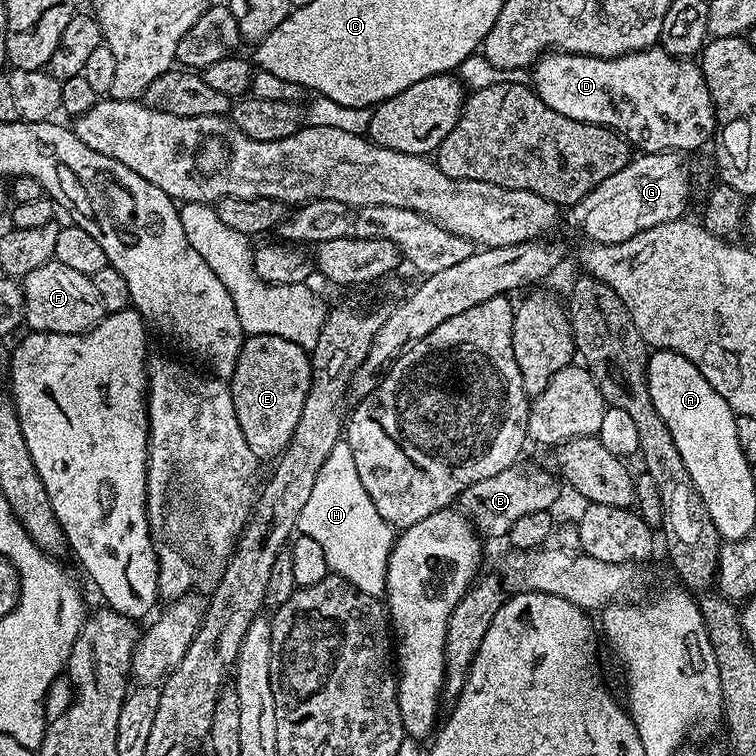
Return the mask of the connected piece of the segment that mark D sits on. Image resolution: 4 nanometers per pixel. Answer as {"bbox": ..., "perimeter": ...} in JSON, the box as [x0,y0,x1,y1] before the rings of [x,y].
{"bbox":[531,46,717,154],"perimeter":[[[653,46],[644,48],[641,52],[627,52],[624,56],[615,56],[614,58],[598,58],[597,56],[579,56],[573,52],[562,52],[559,50],[549,50],[536,61],[531,69],[531,83],[534,90],[542,98],[542,102],[546,102],[546,106],[550,106],[550,110],[558,110],[558,114],[566,114],[566,118],[574,118],[578,122],[590,122],[597,124],[603,128],[611,128],[613,132],[624,137],[633,149],[639,150],[641,153],[646,152],[678,152],[681,154],[689,154],[695,148],[700,148],[708,139],[713,139],[714,133],[717,131],[716,123],[716,107],[712,104],[710,98],[710,90],[704,81],[704,75],[699,67],[691,59],[672,56],[662,47]]]}

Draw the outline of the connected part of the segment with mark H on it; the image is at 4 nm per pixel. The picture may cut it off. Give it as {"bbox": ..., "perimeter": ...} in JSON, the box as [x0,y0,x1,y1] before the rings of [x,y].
{"bbox":[299,438,394,597],"perimeter":[[[341,438],[334,450],[326,454],[326,462],[322,462],[318,478],[314,478],[314,488],[306,504],[300,511],[299,535],[314,538],[314,542],[322,546],[322,554],[326,554],[331,567],[355,588],[383,597],[394,529],[374,510],[370,494],[366,494],[366,486],[362,486],[362,478],[358,478],[358,466],[354,466],[354,454],[347,439]]]}

